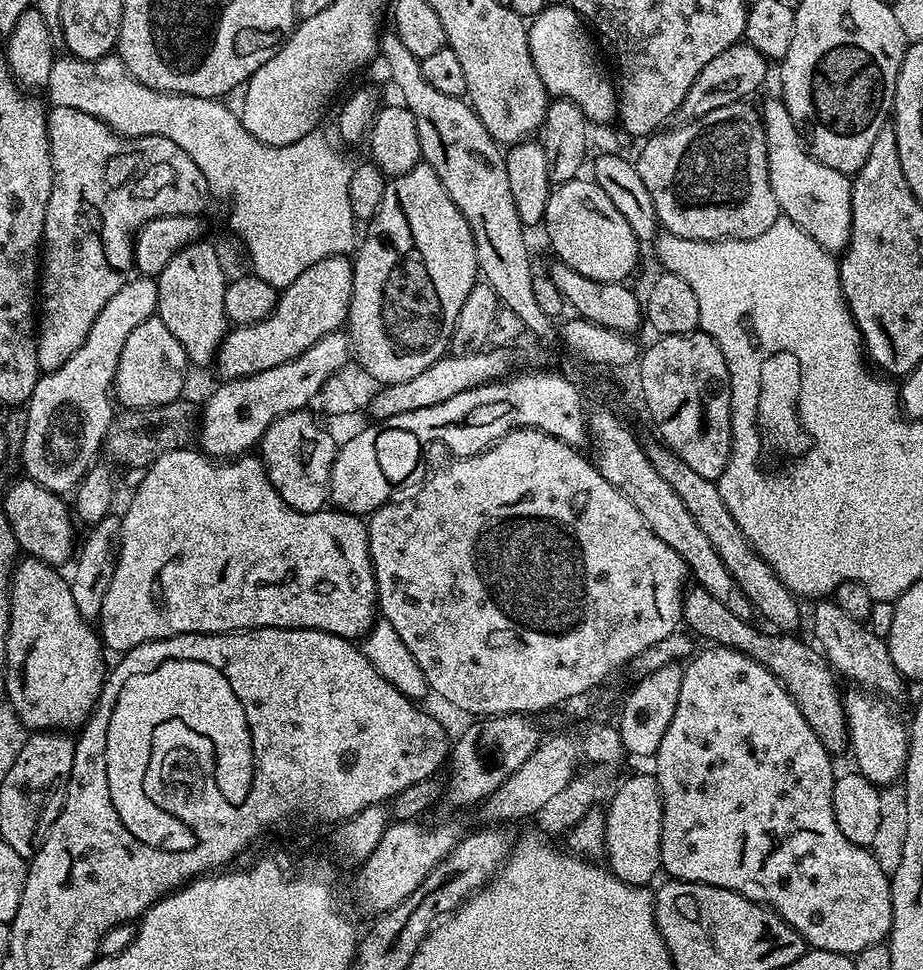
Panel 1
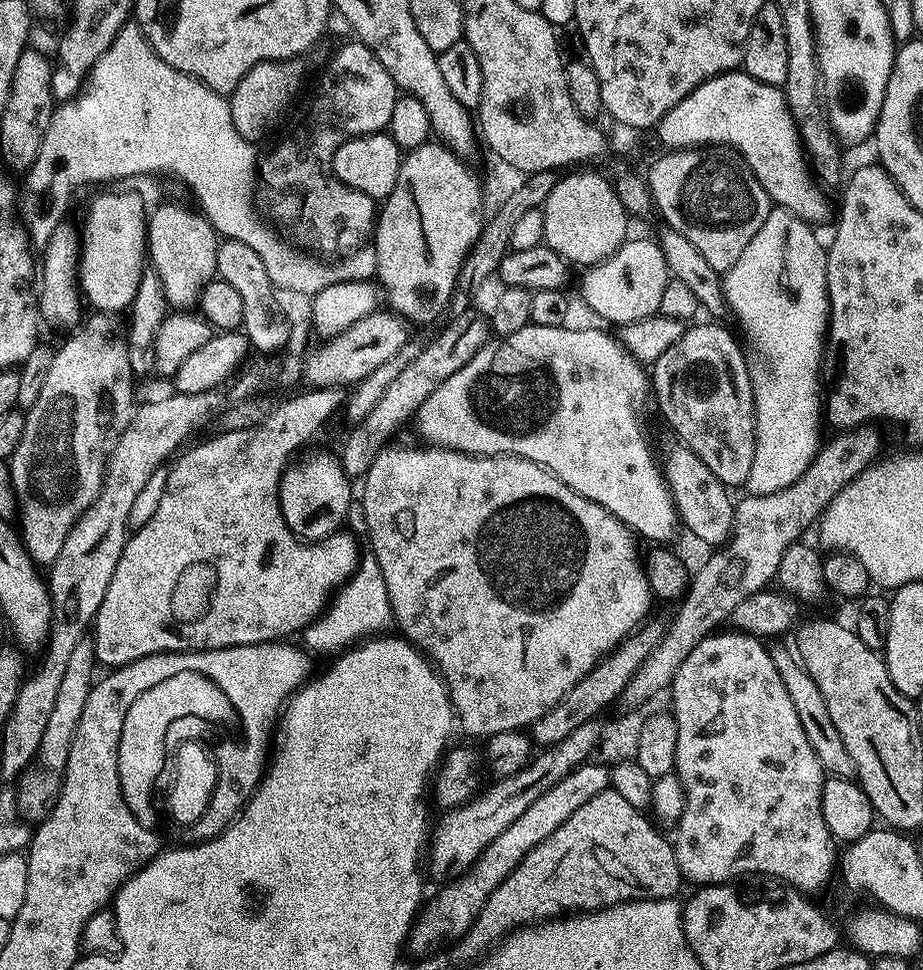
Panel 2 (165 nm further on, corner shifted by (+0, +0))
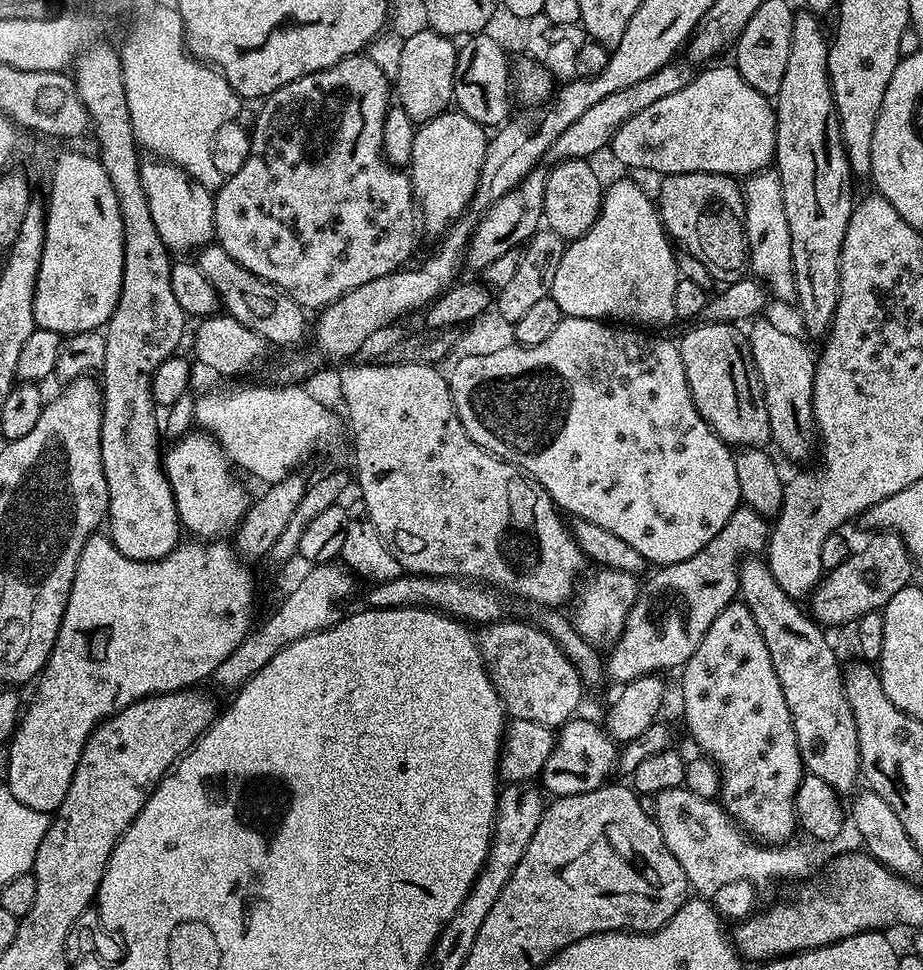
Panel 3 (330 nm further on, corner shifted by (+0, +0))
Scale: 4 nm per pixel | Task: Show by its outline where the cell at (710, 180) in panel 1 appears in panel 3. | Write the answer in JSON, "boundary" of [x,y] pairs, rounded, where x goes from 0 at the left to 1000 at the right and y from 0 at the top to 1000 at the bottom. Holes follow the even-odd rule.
{"boundary":[[[753,177],[752,179],[730,179],[729,181],[720,181],[714,187],[715,190],[715,206],[713,202],[713,218],[715,227],[719,230],[719,238],[733,253],[750,263],[756,270],[761,270],[761,274],[765,274],[765,278],[771,285],[772,290],[780,291],[784,289],[785,294],[794,293],[796,289],[803,288],[811,279],[810,270],[810,242],[808,241],[808,216],[806,215],[806,199],[803,191],[798,189],[792,181],[783,181],[782,179],[774,179],[772,177]]]}

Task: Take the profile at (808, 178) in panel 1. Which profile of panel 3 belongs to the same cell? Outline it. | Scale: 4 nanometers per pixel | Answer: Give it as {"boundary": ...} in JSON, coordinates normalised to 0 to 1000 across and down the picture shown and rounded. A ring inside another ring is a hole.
{"boundary":[[[792,65],[779,66],[764,69],[767,70],[764,74],[755,73],[745,87],[739,89],[739,93],[687,118],[687,122],[683,122],[683,126],[678,126],[674,134],[665,138],[661,149],[664,163],[680,173],[715,177],[716,182],[772,177],[794,184],[809,184],[829,176],[841,160],[841,118],[837,104],[817,93],[817,89],[813,89],[813,85],[808,85],[808,80],[804,80],[802,73]]]}

